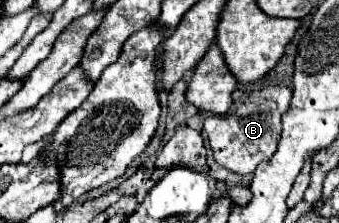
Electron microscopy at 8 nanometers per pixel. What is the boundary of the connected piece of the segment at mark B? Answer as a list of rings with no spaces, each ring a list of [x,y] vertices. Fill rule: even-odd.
[[[268,86],[258,92],[252,92],[246,102],[228,116],[208,116],[204,120],[204,130],[210,140],[210,148],[214,152],[214,160],[236,172],[236,174],[252,174],[256,166],[268,160],[276,152],[276,144],[280,138],[280,116],[288,110],[292,100],[292,90],[286,86]]]

